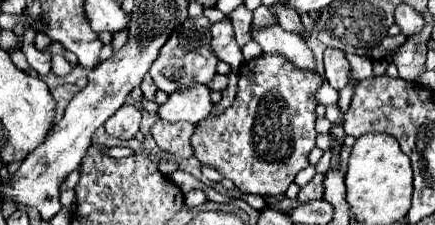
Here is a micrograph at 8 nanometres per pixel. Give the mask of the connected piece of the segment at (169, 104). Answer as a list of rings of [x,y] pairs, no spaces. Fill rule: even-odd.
[[[189,85],[179,91],[173,91],[167,101],[157,109],[157,115],[163,121],[189,121],[199,123],[211,113],[211,99],[209,99],[207,85]]]

